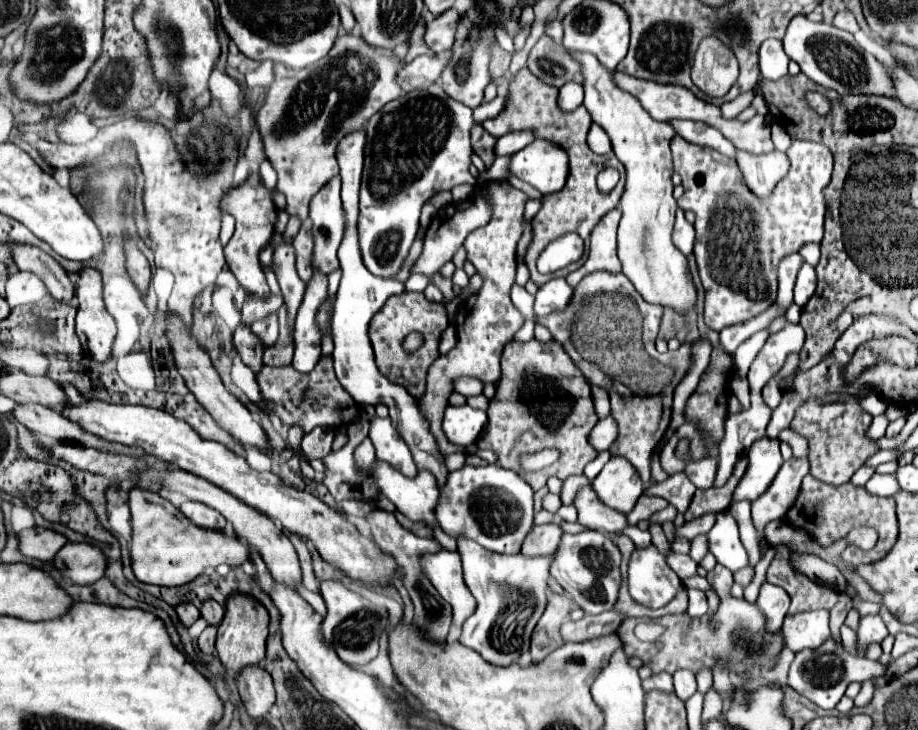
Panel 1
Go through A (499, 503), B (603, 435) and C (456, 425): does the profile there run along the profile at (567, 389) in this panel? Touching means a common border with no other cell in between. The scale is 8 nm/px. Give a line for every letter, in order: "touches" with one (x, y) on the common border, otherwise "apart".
A: touches (518, 475)
B: touches (589, 440)
C: touches (481, 434)

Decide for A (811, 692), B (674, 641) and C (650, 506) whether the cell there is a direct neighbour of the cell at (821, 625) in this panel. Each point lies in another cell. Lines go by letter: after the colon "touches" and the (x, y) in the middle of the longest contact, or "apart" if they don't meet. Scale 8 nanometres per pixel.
A: touches (814, 647)
B: touches (783, 637)
C: apart

